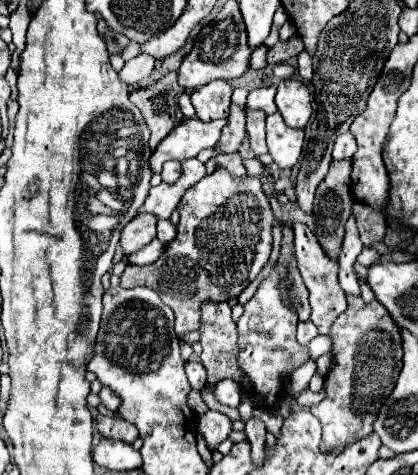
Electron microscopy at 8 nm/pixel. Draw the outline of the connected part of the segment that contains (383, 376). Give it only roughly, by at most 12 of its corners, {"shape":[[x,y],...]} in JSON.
{"shape":[[347,296],[333,322],[321,450],[373,432],[401,372],[401,330]]}

